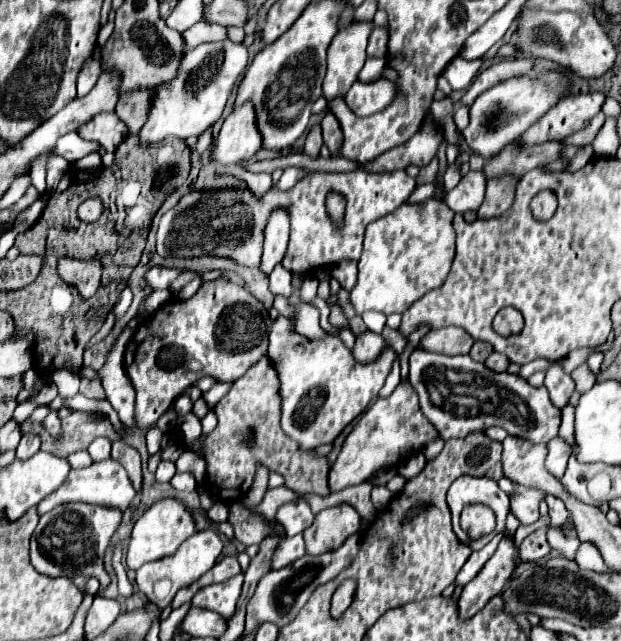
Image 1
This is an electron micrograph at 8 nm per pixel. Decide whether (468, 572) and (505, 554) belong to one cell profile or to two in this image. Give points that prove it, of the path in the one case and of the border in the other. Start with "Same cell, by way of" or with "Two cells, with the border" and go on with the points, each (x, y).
Two cells, with the border (464, 587), (472, 579), (475, 579), (476, 575), (479, 575), (479, 572), (486, 566), (490, 557), (494, 555), (500, 541), (504, 537)

